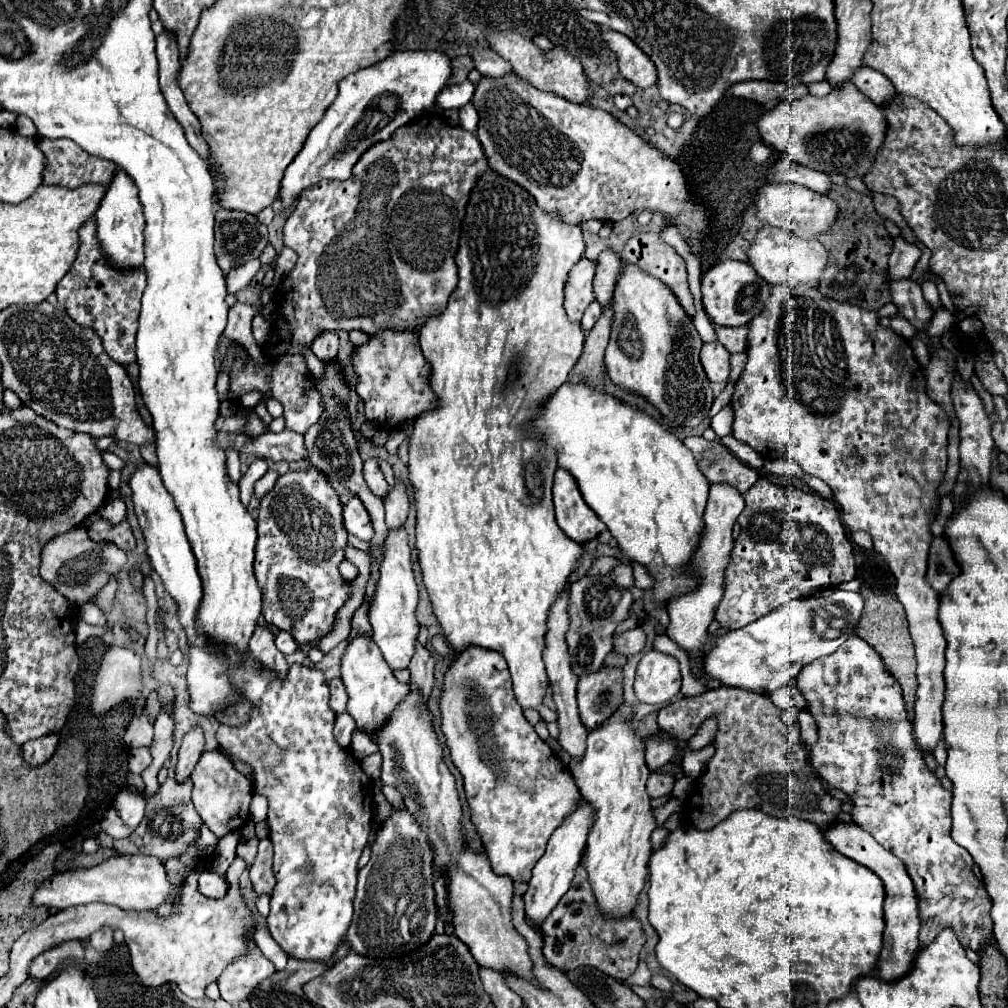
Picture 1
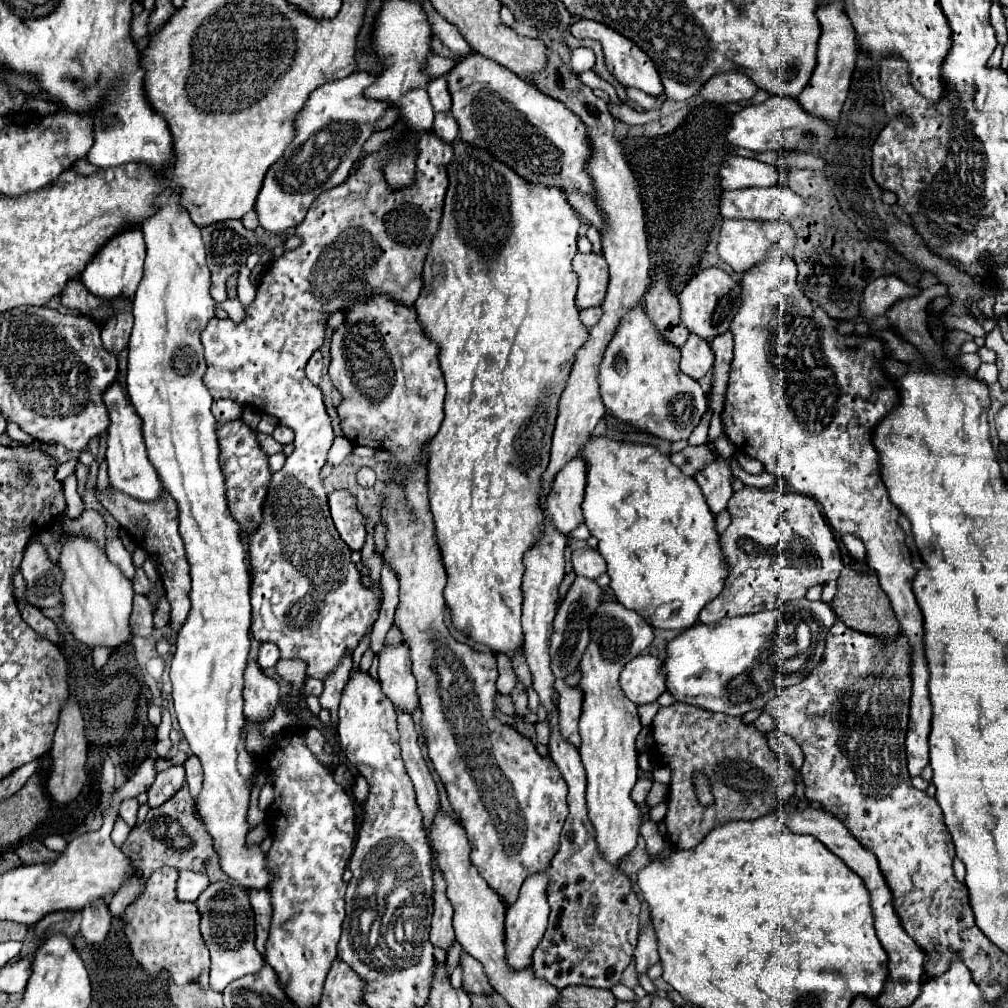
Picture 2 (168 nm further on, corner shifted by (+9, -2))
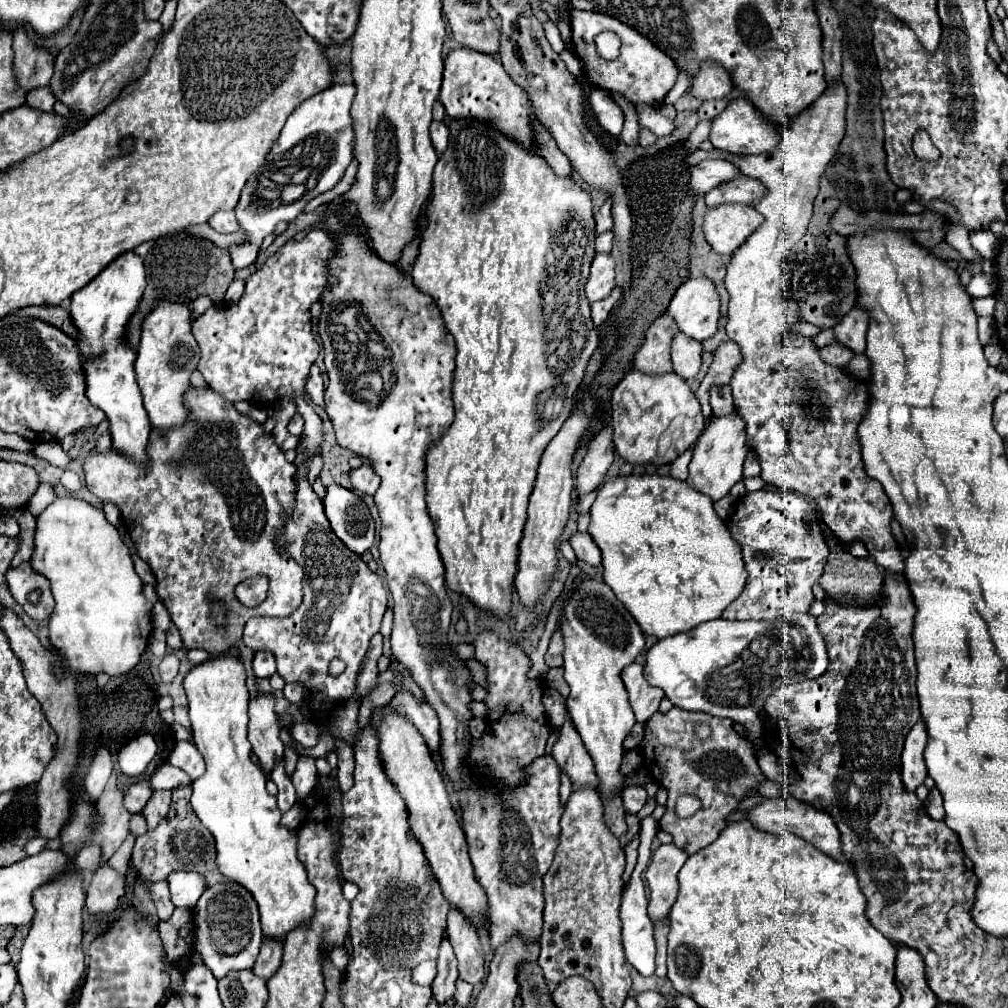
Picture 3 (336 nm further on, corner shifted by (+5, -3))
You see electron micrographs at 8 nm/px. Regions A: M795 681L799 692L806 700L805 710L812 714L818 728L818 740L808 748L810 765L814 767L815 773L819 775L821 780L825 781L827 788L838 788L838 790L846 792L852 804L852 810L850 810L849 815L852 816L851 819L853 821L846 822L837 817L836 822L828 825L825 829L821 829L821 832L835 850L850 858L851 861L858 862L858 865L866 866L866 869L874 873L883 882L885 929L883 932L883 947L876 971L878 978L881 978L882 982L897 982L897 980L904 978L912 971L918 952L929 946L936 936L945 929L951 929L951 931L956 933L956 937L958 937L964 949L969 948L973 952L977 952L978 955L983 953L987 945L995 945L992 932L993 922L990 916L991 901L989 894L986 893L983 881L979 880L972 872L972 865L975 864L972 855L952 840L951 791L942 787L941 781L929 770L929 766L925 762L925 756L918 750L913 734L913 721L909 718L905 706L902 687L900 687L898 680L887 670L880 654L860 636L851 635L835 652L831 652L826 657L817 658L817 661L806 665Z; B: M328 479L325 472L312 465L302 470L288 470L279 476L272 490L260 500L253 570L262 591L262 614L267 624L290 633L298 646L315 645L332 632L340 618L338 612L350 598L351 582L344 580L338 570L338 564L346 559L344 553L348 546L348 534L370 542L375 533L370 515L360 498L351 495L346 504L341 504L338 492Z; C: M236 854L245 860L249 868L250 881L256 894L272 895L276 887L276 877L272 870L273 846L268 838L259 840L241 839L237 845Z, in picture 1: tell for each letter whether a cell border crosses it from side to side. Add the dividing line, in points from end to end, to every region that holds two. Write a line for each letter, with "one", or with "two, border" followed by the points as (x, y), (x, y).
A: two, border (852, 821), (865, 829), (905, 867), (916, 897), (920, 921), (918, 941), (921, 948)
B: two, border (343, 504), (342, 525), (349, 533)
C: two, border (259, 840), (255, 858), (248, 867)

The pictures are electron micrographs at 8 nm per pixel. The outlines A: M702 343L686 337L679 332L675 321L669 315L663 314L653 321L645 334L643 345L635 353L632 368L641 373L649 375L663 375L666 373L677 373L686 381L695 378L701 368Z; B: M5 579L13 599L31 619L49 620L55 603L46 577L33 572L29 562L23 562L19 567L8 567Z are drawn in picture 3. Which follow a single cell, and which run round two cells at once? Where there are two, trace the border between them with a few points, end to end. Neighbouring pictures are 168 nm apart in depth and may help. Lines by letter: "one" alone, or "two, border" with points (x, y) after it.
A: two, border (679, 332), (670, 340), (669, 358), (673, 371)
B: one

